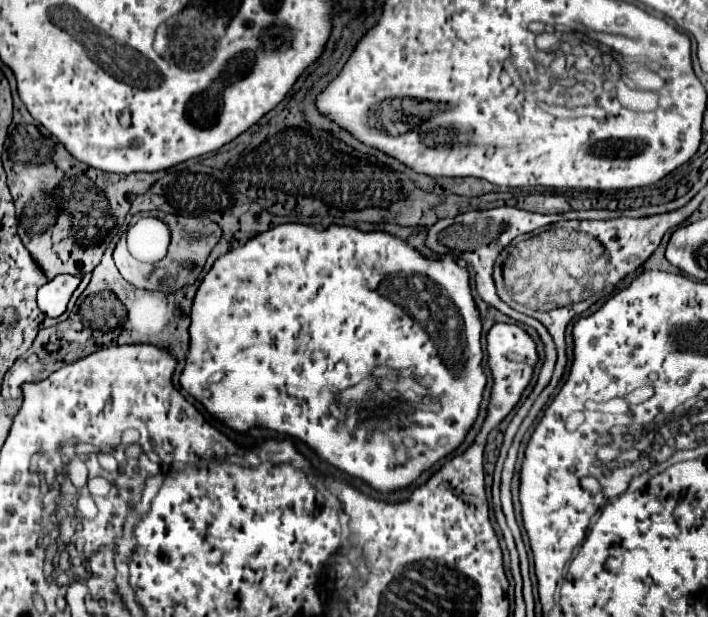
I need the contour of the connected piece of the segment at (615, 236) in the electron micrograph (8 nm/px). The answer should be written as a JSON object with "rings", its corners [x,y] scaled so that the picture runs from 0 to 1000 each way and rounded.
{"rings":[[[948,342],[945,345],[934,345],[934,348],[917,348],[917,352],[869,352],[869,355],[857,355],[857,358],[821,358],[818,374],[823,378],[835,378],[838,384],[843,384],[857,410],[863,413],[863,426],[869,433],[857,472],[860,465],[871,465],[874,455],[880,455],[886,446],[891,446],[897,436],[903,436],[917,417],[919,410],[928,404],[928,397],[934,394],[936,381],[948,371]]]}

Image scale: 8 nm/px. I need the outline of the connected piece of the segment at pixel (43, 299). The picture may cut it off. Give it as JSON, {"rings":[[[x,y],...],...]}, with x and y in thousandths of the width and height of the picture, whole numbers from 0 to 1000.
{"rings":[[[81,446],[78,452],[66,455],[64,462],[55,465],[52,475],[52,491],[55,501],[66,511],[66,514],[83,514],[92,507],[95,491],[103,478],[103,472],[112,462],[112,449],[103,446]]]}

